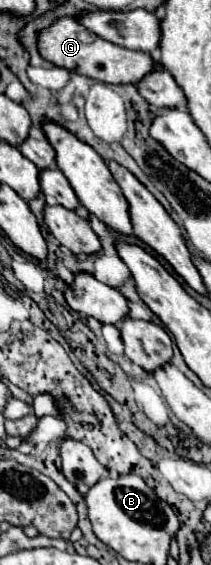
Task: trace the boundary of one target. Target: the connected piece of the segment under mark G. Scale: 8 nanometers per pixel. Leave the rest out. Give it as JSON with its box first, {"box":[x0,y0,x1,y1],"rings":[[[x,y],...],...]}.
{"box":[37,16,153,84],"rings":[[[61,16],[49,28],[43,28],[41,32],[37,32],[37,50],[47,62],[59,68],[65,68],[69,72],[89,76],[107,84],[137,84],[153,68],[151,54],[121,48],[113,42],[107,42],[95,36],[93,32],[89,32],[85,26],[81,26],[75,18],[69,18],[69,16]]]}

